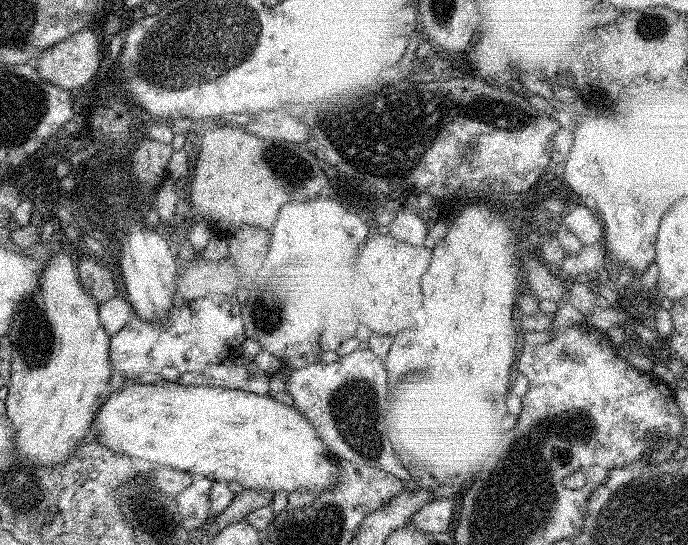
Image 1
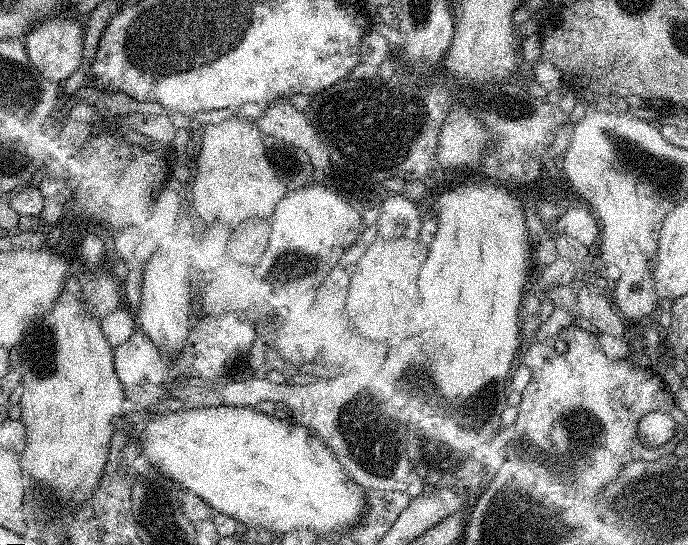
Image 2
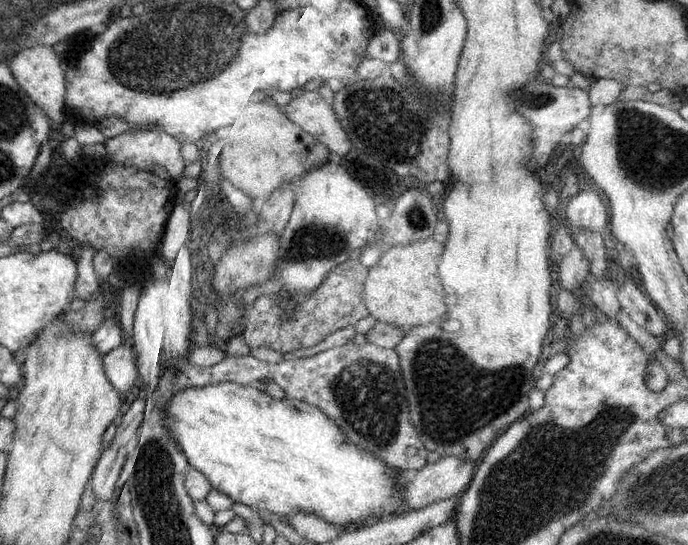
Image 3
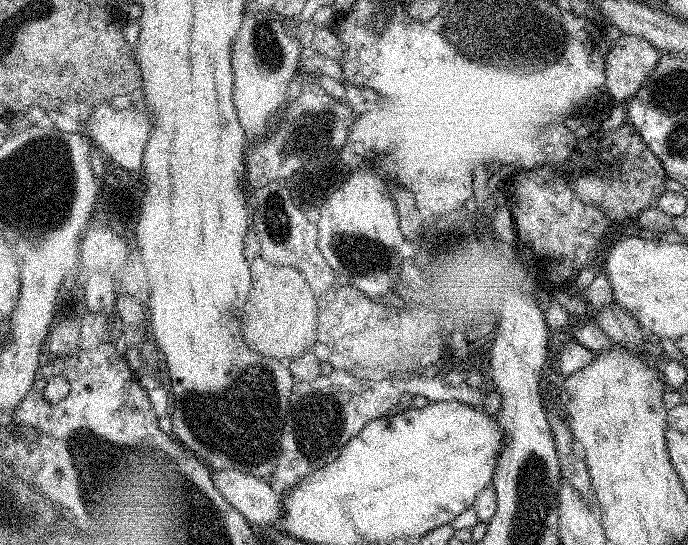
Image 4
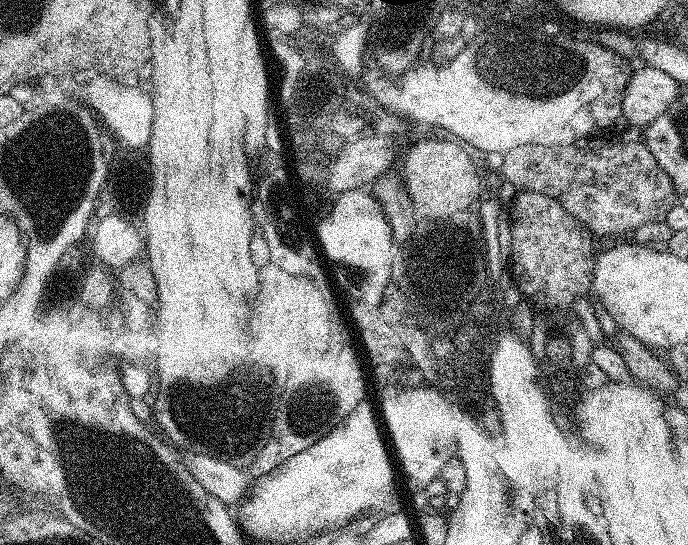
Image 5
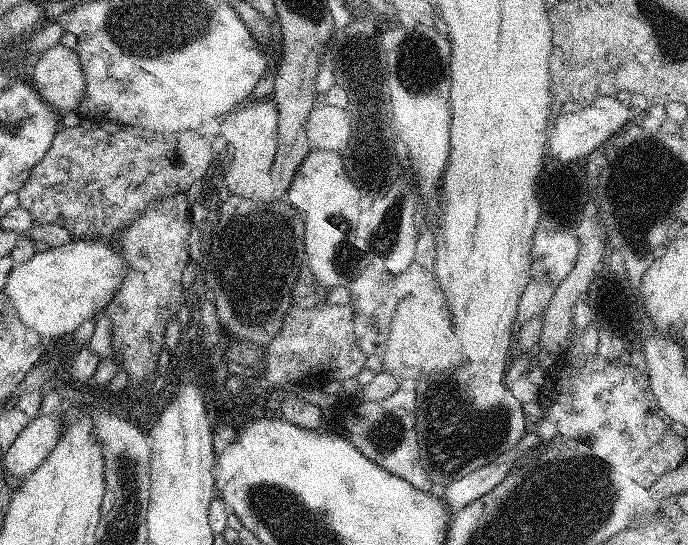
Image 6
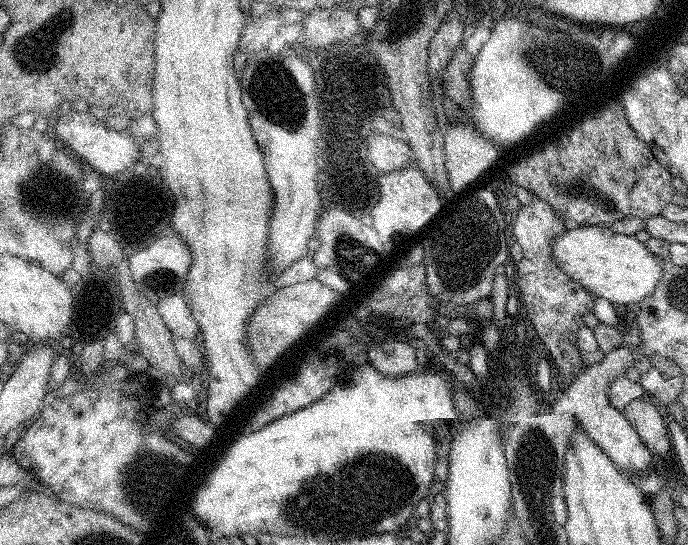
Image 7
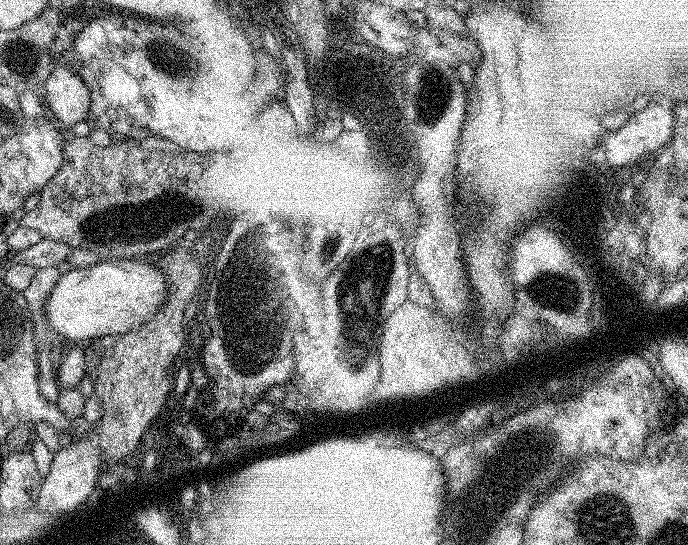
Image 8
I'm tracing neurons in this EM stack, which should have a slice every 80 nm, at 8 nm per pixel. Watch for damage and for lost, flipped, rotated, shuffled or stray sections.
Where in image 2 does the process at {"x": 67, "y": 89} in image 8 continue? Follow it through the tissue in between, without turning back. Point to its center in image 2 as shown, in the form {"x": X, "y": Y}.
{"x": 55, "y": 47}

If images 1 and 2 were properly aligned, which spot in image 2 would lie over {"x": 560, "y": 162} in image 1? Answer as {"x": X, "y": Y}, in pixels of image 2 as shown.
{"x": 552, "y": 150}

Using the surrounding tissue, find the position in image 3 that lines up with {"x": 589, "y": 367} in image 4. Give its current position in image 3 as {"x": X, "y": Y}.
{"x": 99, "y": 376}

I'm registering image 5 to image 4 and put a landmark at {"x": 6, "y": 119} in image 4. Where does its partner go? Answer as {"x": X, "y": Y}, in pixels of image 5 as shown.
{"x": 27, "y": 88}

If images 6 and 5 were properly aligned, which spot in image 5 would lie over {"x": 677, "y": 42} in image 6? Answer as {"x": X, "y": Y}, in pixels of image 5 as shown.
{"x": 23, "y": 17}

